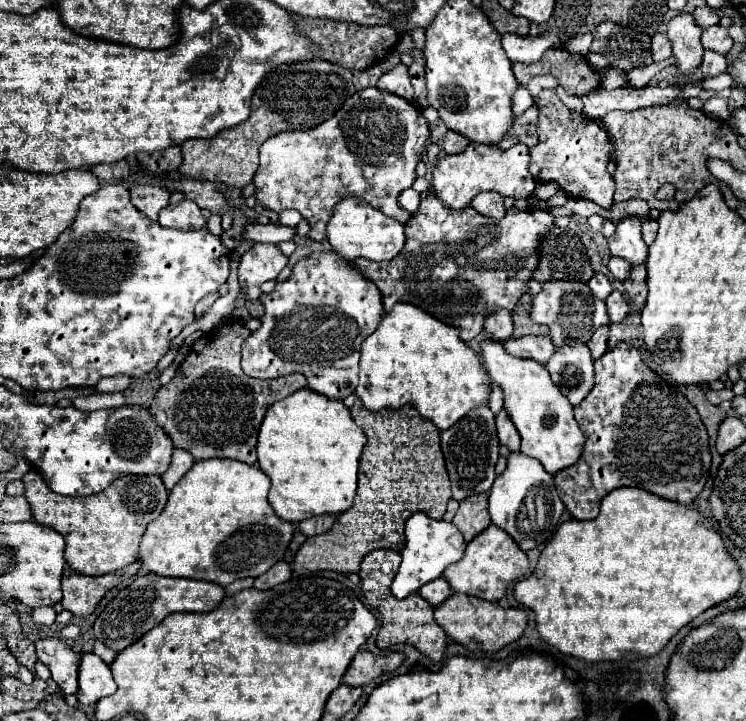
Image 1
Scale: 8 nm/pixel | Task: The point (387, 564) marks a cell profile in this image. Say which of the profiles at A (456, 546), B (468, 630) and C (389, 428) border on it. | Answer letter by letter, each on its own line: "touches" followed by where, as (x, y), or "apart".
A: touches (392, 579)
B: touches (439, 625)
C: touches (374, 550)

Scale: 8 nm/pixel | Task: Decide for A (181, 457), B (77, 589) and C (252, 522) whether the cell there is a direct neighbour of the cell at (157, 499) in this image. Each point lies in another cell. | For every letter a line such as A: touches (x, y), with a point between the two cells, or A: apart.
A: touches (162, 483)
B: touches (99, 574)
C: touches (148, 523)

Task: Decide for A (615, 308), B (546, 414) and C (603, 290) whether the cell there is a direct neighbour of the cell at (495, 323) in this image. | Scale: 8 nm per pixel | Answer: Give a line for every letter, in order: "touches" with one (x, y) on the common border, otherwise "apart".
A: apart
B: touches (496, 339)
C: apart

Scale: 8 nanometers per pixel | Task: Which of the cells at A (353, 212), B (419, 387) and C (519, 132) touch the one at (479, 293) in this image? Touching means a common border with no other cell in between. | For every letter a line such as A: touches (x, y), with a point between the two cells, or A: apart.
A: touches (388, 259)
B: touches (432, 316)
C: apart

